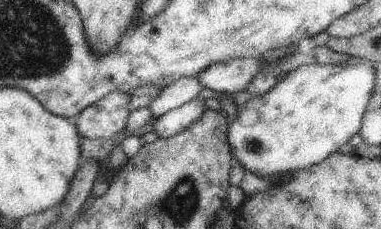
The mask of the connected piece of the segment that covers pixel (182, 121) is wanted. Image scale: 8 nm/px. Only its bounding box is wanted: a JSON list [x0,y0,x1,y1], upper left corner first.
[155,99,205,139]

